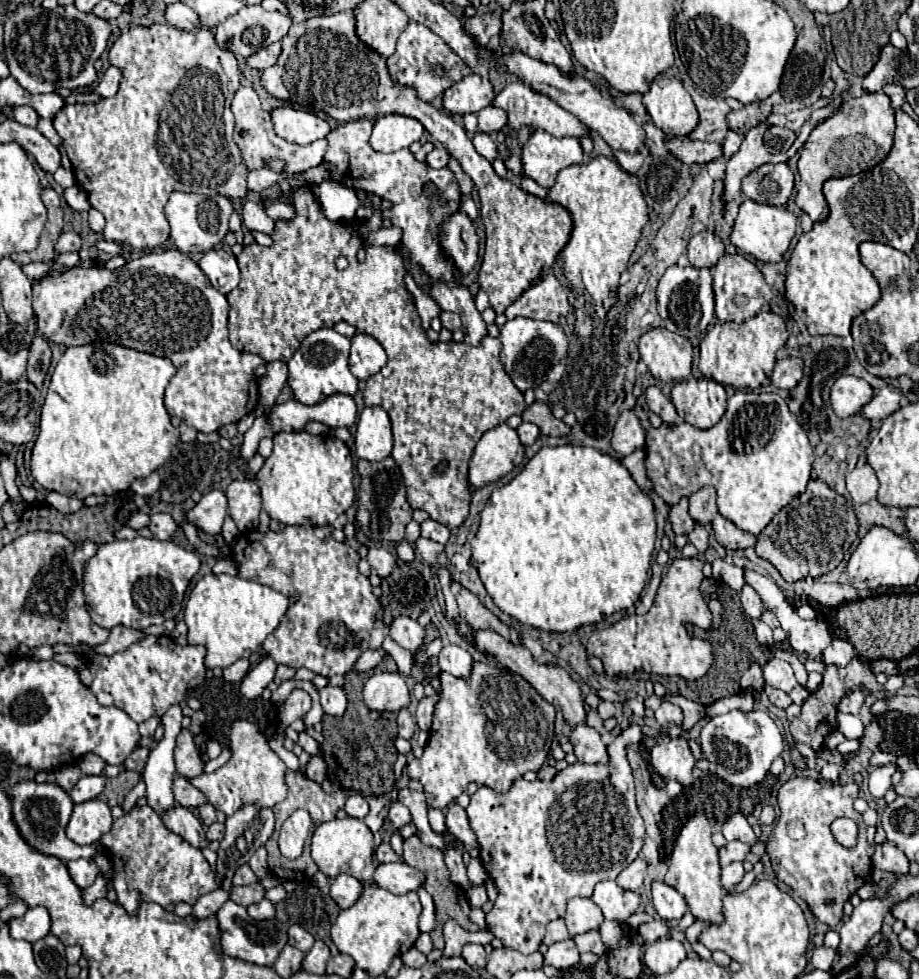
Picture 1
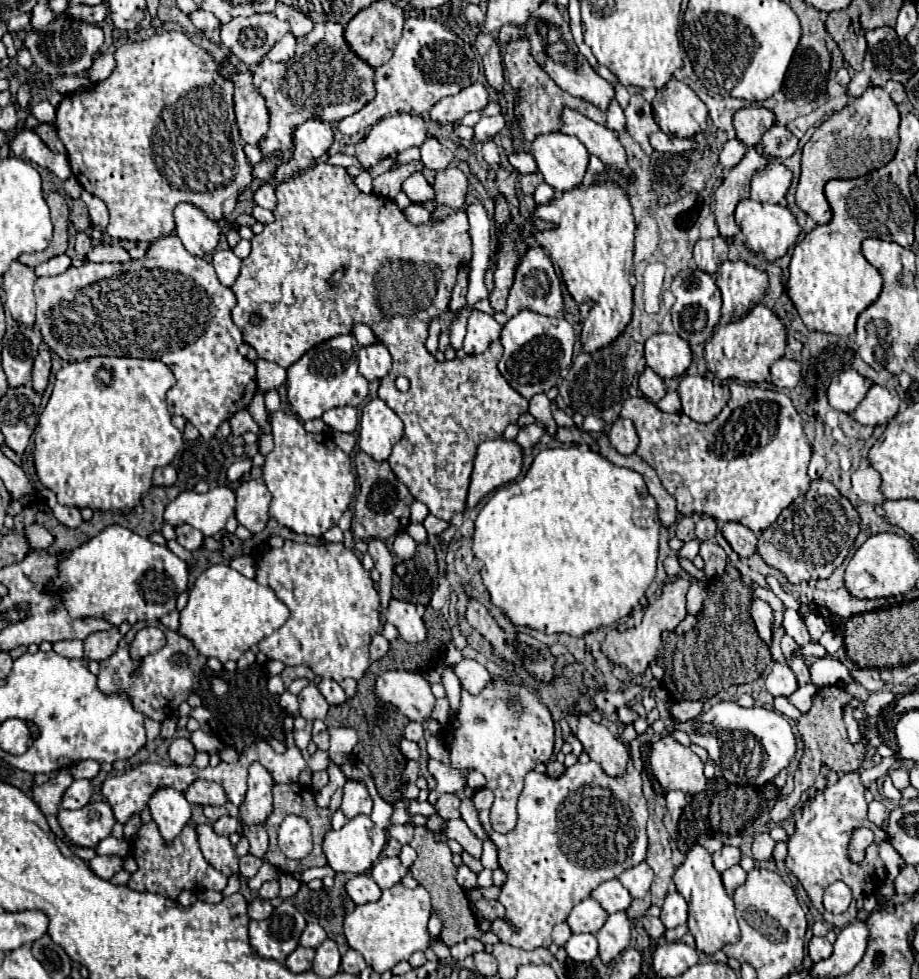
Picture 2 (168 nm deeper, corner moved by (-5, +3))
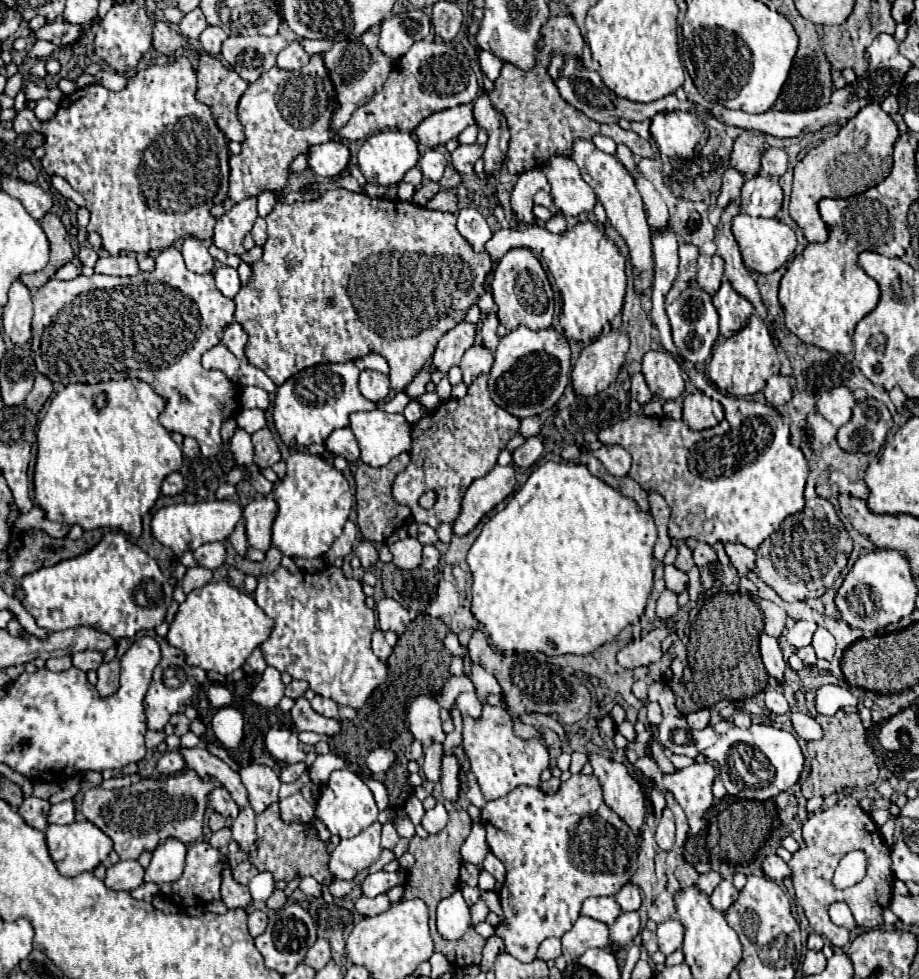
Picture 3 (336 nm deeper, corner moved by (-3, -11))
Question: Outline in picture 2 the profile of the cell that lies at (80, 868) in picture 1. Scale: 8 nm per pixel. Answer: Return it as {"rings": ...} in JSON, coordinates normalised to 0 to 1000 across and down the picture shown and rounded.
{"rings":[[[106,873],[103,877],[97,879],[97,886],[110,898],[121,898],[127,890],[134,888],[134,877],[127,873],[112,873],[112,875]]]}

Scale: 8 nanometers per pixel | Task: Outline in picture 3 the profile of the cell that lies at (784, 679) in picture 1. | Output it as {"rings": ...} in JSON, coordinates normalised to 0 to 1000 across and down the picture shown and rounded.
{"rings":[[[835,704],[832,706],[832,720],[837,726],[850,730],[850,728],[859,728],[859,718],[856,714],[852,712],[850,706],[843,706],[843,704]]]}

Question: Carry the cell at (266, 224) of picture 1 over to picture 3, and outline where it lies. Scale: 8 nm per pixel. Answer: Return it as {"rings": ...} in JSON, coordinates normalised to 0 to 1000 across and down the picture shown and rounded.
{"rings":[[[282,222],[282,224],[277,226],[277,230],[275,230],[275,234],[273,234],[273,240],[275,240],[275,244],[277,244],[277,250],[282,250],[282,252],[288,250],[288,246],[291,246],[291,228],[288,228],[286,222]]]}

